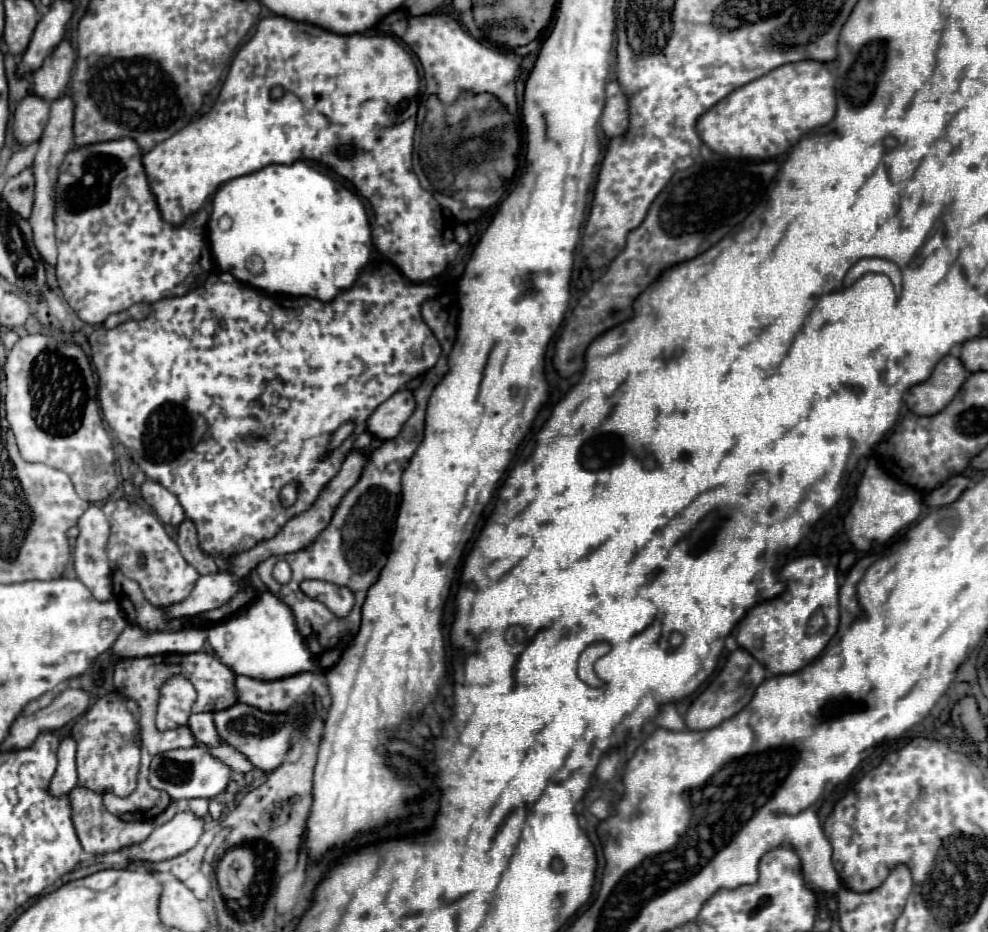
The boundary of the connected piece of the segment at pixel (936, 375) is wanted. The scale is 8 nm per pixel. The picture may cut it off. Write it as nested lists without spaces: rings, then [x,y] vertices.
[[[948,354],[936,364],[932,378],[912,386],[906,392],[908,408],[918,416],[938,414],[938,410],[944,410],[950,398],[954,398],[954,394],[960,390],[966,376],[968,372],[964,370],[962,362]]]

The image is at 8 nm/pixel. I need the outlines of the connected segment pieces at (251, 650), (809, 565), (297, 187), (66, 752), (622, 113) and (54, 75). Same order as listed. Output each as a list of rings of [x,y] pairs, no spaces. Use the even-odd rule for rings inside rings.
[[[262,592],[252,604],[248,604],[238,614],[226,618],[220,624],[210,626],[208,640],[218,658],[230,670],[234,670],[234,674],[272,682],[302,672],[322,673],[318,662],[310,658],[310,650],[302,634],[298,634],[292,610],[280,598],[274,598],[274,594],[270,592]]]
[[[818,556],[788,562],[780,576],[786,580],[786,592],[754,606],[738,624],[736,634],[738,644],[774,676],[797,672],[818,658],[836,634],[840,622],[836,570],[828,572]]]
[[[302,160],[290,166],[270,164],[258,172],[222,184],[212,200],[208,238],[220,270],[232,272],[240,282],[268,294],[282,292],[290,296],[310,296],[322,302],[330,302],[342,290],[348,290],[360,268],[374,256],[370,222],[362,200],[348,188],[336,188],[332,178],[316,172]],[[220,216],[232,218],[230,230],[218,228]]]
[[[72,738],[62,740],[58,748],[58,770],[48,788],[52,796],[66,796],[70,794],[70,790],[74,790],[74,786],[78,786],[74,752],[76,752],[76,742]]]
[[[618,82],[606,86],[606,106],[600,118],[600,128],[608,138],[622,136],[628,128],[628,100]]]
[[[62,40],[54,54],[46,58],[46,62],[32,72],[32,88],[34,94],[52,102],[60,98],[70,82],[70,74],[76,62],[76,54],[68,40]]]

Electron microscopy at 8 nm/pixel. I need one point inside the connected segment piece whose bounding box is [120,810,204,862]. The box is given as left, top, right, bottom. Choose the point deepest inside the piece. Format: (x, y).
(175, 837)

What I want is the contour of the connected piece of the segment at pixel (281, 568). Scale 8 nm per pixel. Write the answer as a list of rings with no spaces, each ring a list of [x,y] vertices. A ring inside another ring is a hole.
[[[278,560],[272,574],[274,574],[274,580],[280,582],[280,584],[282,584],[282,582],[290,582],[290,576],[292,576],[292,574],[290,574],[290,566],[288,566],[286,560]]]

